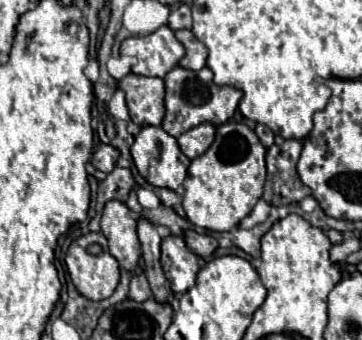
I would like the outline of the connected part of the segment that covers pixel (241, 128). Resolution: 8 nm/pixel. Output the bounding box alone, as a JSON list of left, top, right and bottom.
[183,123,265,231]

